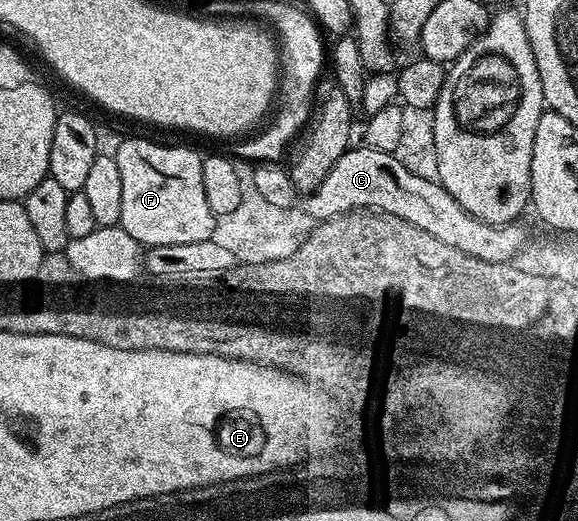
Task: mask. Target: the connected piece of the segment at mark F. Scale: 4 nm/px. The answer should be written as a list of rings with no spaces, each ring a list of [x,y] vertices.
[[[129,136],[116,155],[118,172],[122,178],[122,215],[119,226],[133,236],[142,247],[202,243],[211,241],[217,217],[206,203],[206,190],[202,188],[204,157],[184,145],[159,145],[144,137]]]

